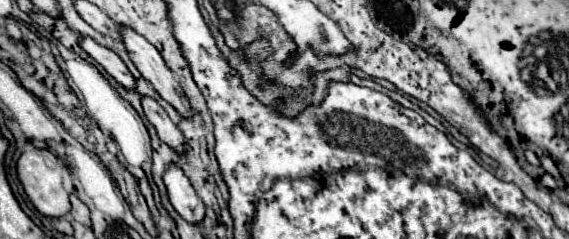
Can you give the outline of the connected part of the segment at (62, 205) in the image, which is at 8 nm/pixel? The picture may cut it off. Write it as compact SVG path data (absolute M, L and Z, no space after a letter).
M24 151L16 163L16 171L28 199L42 215L64 217L70 211L68 193L62 187L60 161L48 151Z

